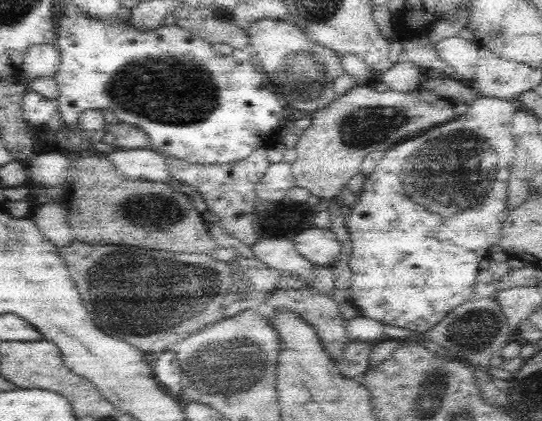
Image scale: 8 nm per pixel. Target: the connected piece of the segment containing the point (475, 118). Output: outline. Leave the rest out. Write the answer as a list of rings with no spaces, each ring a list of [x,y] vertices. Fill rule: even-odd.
[[[479,96],[469,103],[465,114],[453,119],[451,122],[433,127],[412,139],[397,143],[392,149],[385,151],[379,164],[372,173],[366,175],[364,187],[356,204],[350,208],[346,217],[346,228],[352,242],[352,253],[348,261],[351,269],[351,283],[346,286],[348,300],[355,305],[360,317],[371,318],[385,326],[399,326],[407,328],[414,334],[423,334],[431,330],[435,324],[441,322],[449,312],[471,301],[474,289],[480,274],[479,262],[489,256],[489,249],[499,245],[503,222],[507,218],[507,188],[509,175],[514,159],[515,141],[512,135],[511,124],[515,111],[519,106],[512,100]]]

